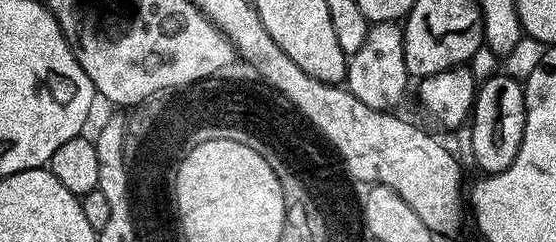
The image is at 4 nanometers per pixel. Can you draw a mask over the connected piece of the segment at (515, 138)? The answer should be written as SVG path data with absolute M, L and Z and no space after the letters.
M506 73L495 75L478 84L475 106L469 116L471 127L471 151L480 172L503 171L517 157L523 140L527 102L523 96L524 84Z

